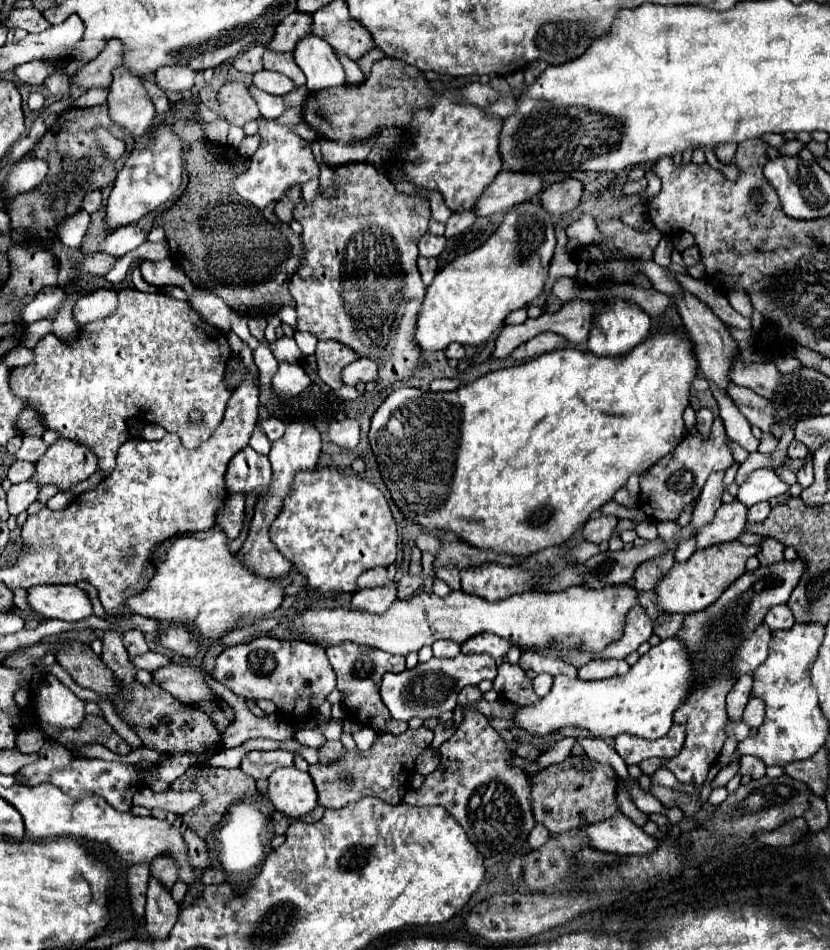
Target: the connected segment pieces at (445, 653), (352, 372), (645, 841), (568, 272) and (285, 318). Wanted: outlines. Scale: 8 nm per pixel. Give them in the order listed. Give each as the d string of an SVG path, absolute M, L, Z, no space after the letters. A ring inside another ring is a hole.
M450 640L434 642L432 650L434 650L436 658L454 658L454 656L460 654L460 646L456 642L450 642Z
M358 358L356 362L352 362L350 366L344 368L342 380L344 380L344 384L356 386L358 382L375 381L376 374L378 374L378 362L374 362L370 358Z
M618 812L616 816L596 822L586 828L590 844L598 850L620 854L620 856L644 856L658 848L658 838L646 834L640 826L636 826L628 816Z
M560 224L556 226L556 254L554 254L554 260L552 260L552 266L550 266L550 284L562 276L568 276L568 278L576 278L578 274L578 264L572 260L572 256L564 250L564 244L567 244L567 236L565 228Z
M286 306L281 308L280 311L278 312L278 316L282 323L286 323L293 327L293 329L296 329L294 327L296 326L297 323L297 314L294 307Z

